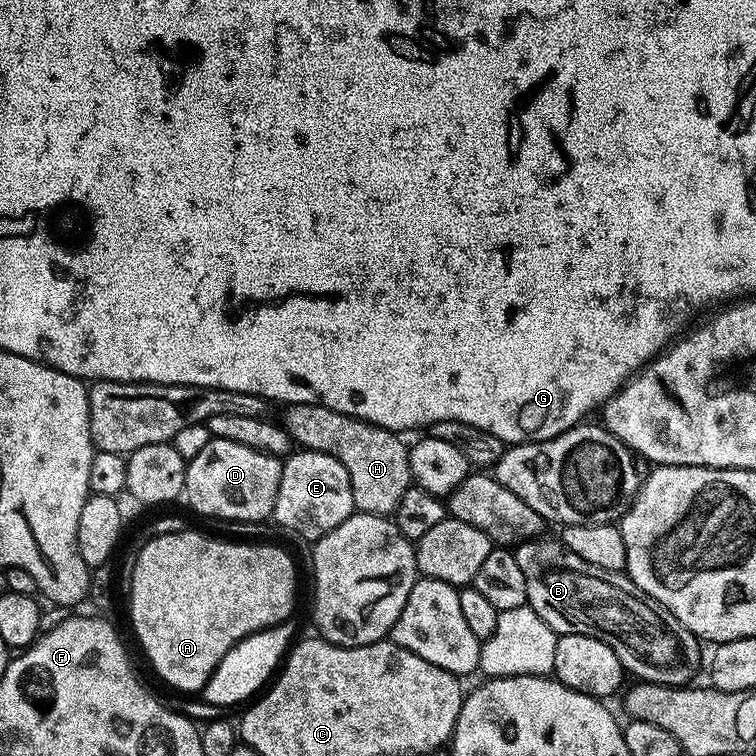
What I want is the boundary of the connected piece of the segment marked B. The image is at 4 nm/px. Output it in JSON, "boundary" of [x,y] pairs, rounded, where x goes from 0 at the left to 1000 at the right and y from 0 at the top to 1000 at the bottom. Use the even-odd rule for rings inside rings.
{"boundary":[[[710,708],[708,712],[700,712],[681,721],[680,729],[685,749],[690,753],[690,761],[696,765],[696,786],[698,787],[697,803],[706,807],[706,812],[712,812],[712,817],[717,817],[717,823],[722,823],[722,828],[728,828],[737,843],[753,841],[754,839],[775,839],[791,844],[796,849],[802,849],[802,854],[807,854],[807,860],[812,860],[812,865],[817,865],[817,876],[823,880],[827,890],[836,889],[843,901],[853,905],[886,905],[890,907],[910,907],[917,903],[915,893],[926,884],[926,856],[927,848],[907,828],[902,828],[902,823],[897,823],[897,817],[892,817],[892,812],[886,812],[886,807],[881,807],[881,802],[876,802],[865,791],[860,791],[860,786],[854,786],[839,771],[825,757],[808,757],[807,754],[796,754],[796,749],[780,749],[780,743],[774,743],[771,738],[765,738],[765,733],[759,733],[753,725],[747,725],[745,717],[734,708],[717,709]]]}

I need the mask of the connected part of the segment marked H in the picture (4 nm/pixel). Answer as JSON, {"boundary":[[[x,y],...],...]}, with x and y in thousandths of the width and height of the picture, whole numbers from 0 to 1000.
{"boundary":[[[389,534],[380,541],[378,570],[398,594],[409,598],[434,598],[452,611],[471,655],[470,676],[488,677],[496,683],[522,679],[540,646],[546,644],[545,611],[541,594],[528,575],[472,556],[421,534]]]}

